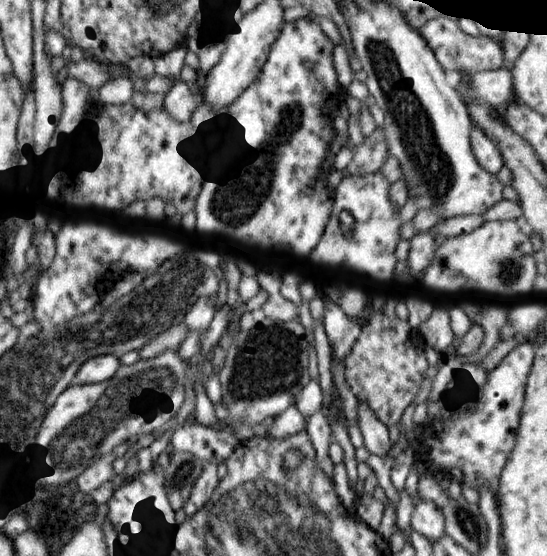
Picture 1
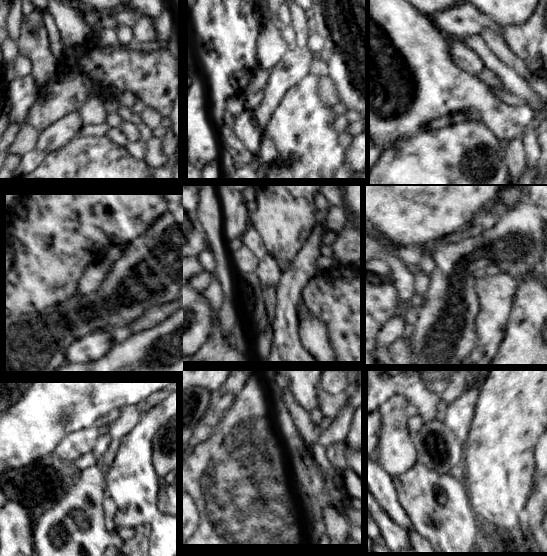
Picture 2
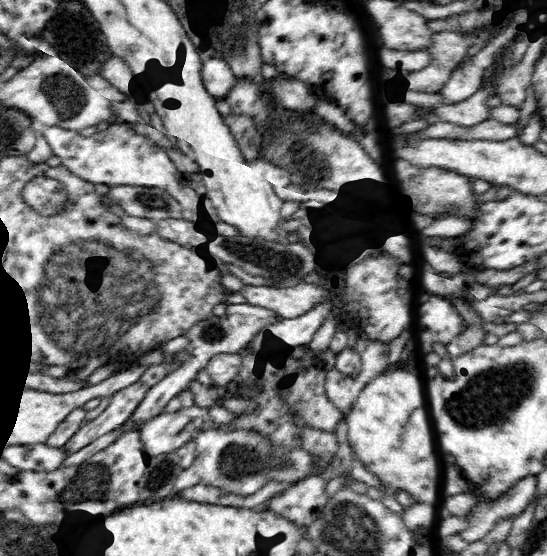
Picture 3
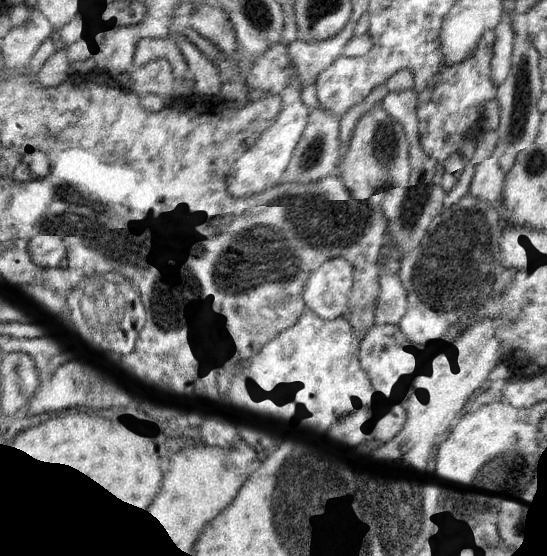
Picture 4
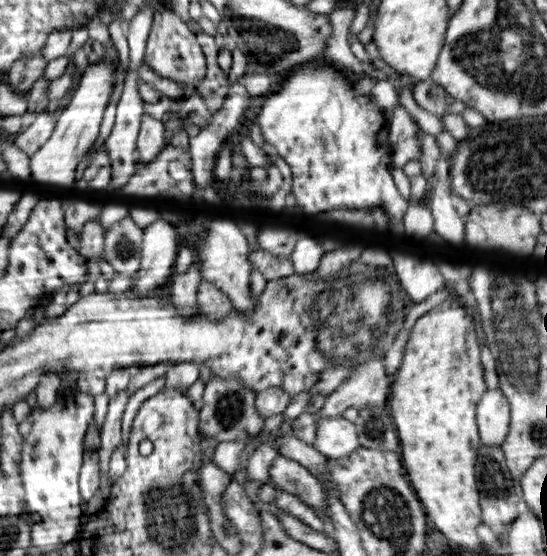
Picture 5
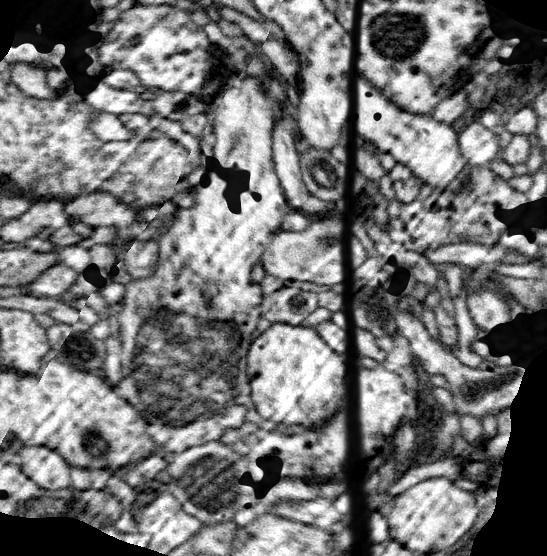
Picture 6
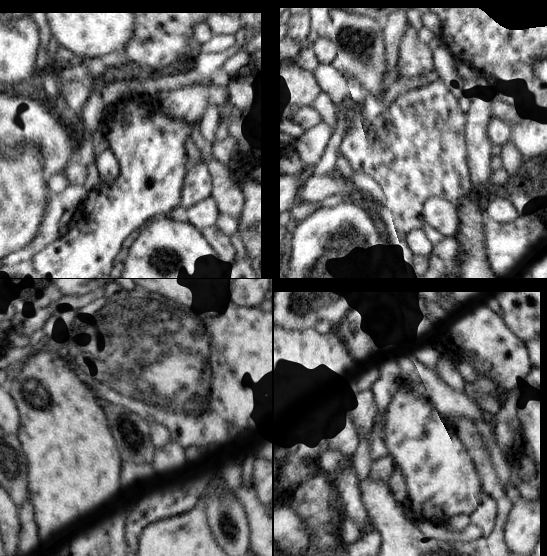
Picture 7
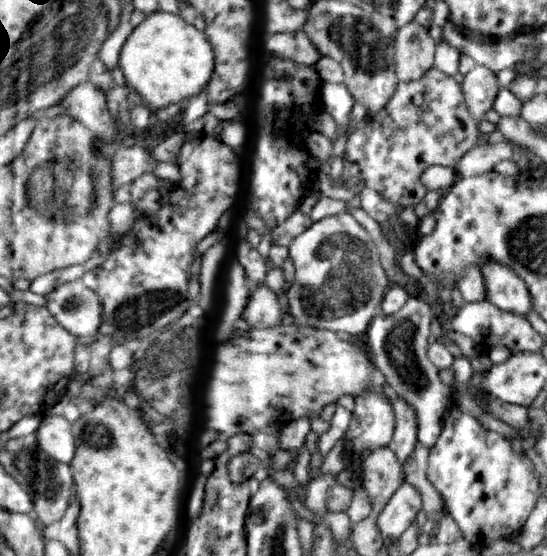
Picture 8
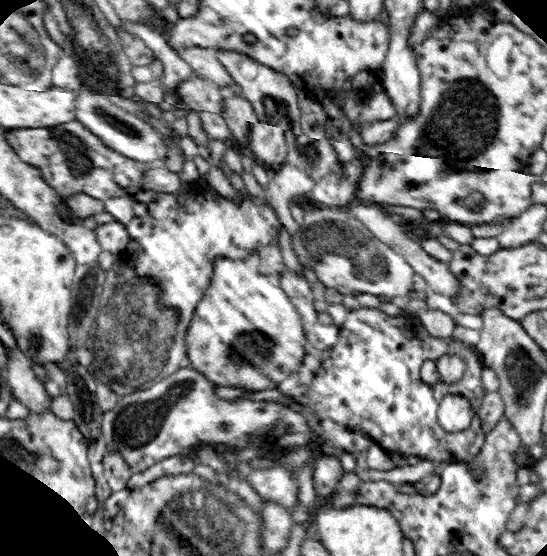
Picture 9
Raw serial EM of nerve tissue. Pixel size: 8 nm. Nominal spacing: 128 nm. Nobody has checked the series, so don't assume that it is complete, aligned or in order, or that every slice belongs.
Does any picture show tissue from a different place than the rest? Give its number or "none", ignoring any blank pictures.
4

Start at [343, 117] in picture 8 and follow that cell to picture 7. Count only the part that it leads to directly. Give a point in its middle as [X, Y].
[331, 81]

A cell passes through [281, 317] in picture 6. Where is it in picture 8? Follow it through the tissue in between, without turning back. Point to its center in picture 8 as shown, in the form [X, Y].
[261, 312]

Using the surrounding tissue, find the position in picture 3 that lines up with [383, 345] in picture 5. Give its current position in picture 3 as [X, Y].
[249, 477]

